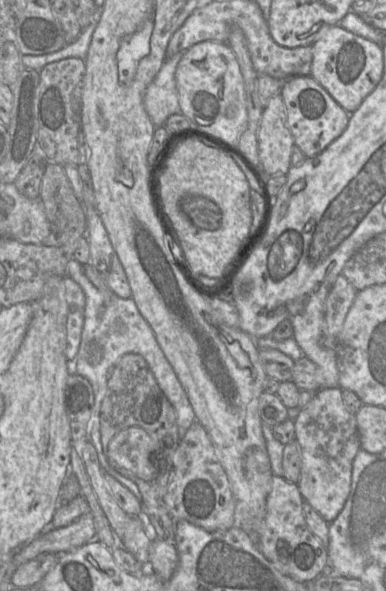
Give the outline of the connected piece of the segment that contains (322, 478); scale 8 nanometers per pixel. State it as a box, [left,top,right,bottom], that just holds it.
[294,387,361,523]

